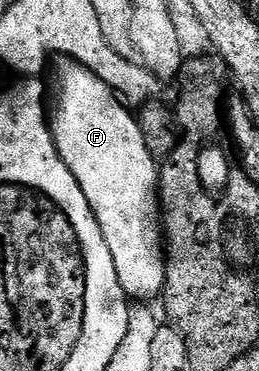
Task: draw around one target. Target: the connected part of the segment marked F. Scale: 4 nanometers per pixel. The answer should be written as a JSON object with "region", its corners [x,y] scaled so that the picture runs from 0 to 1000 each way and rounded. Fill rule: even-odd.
{"region":[[[239,159],[220,183],[220,294],[197,302],[205,380],[243,437],[290,469],[382,609],[413,642],[413,674],[444,695],[459,771],[514,814],[575,814],[587,798],[618,801],[637,782],[637,674],[629,617],[606,523],[610,434],[568,404],[529,315],[486,291],[432,243],[351,189],[286,162]]]}

